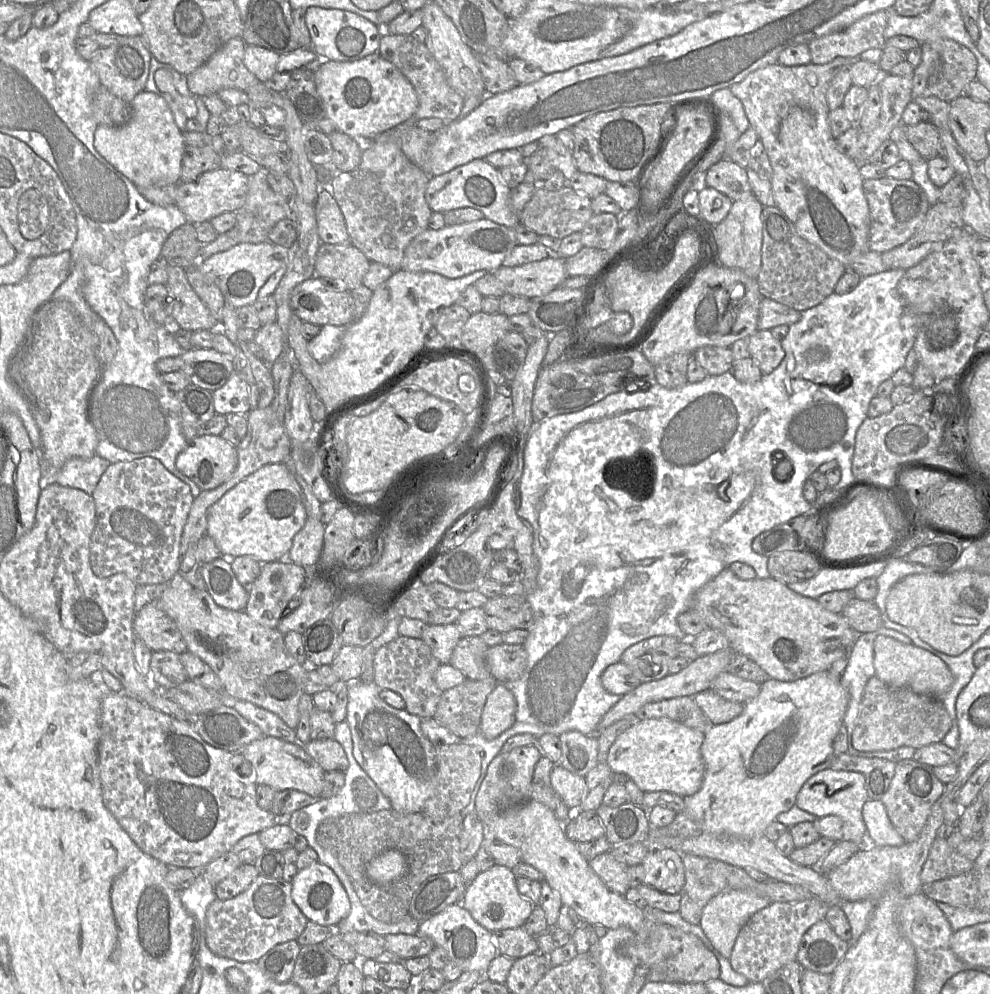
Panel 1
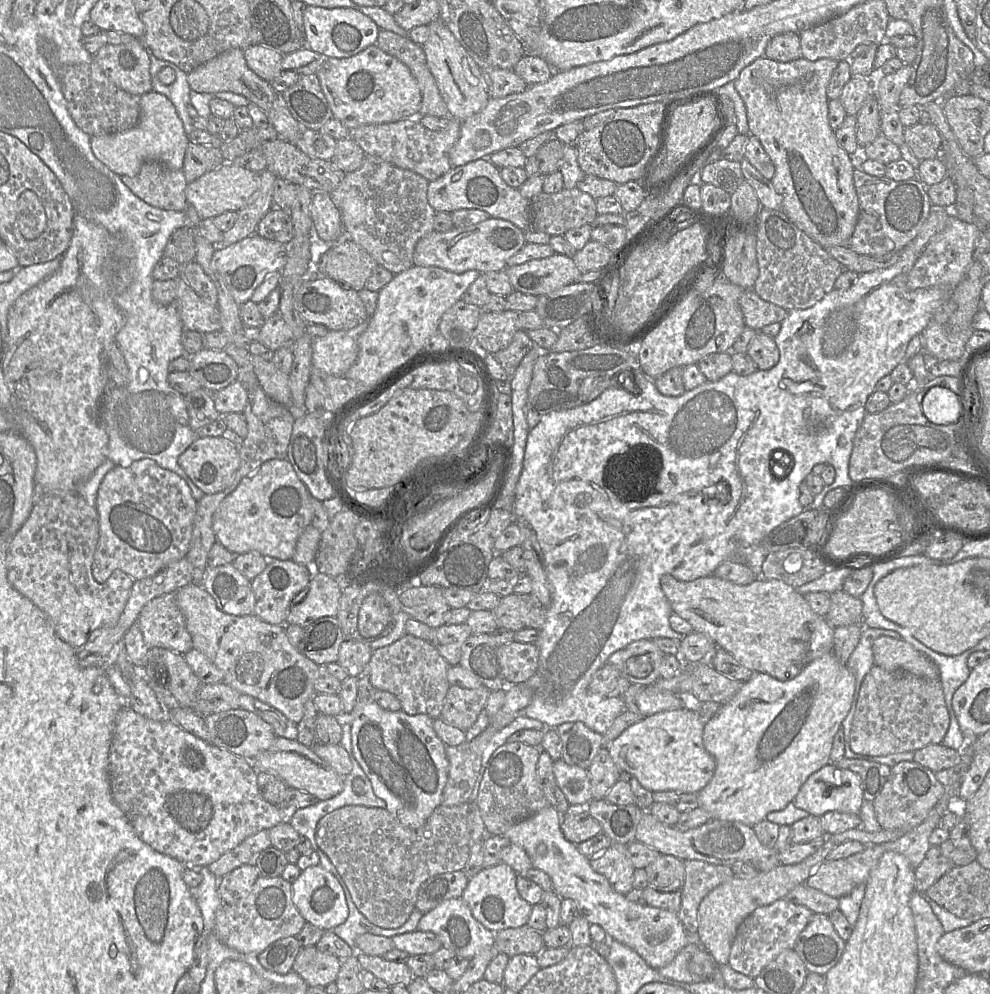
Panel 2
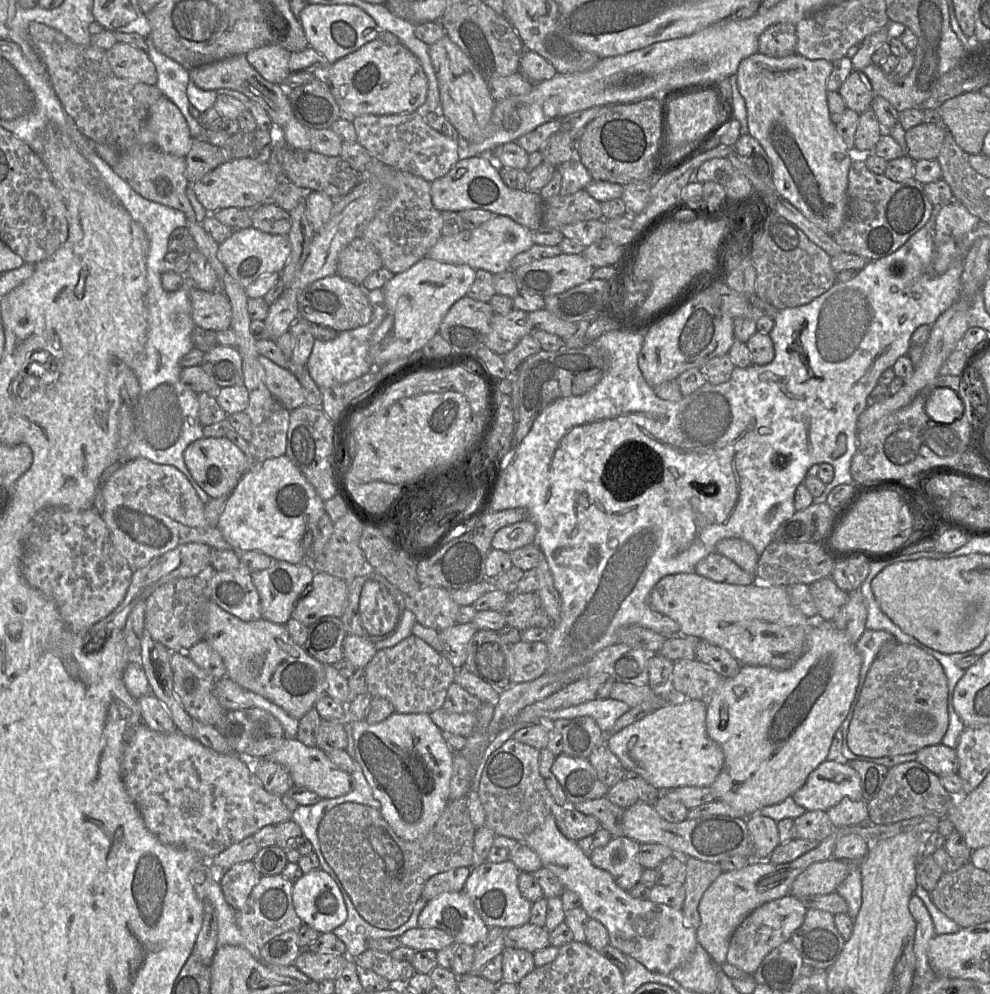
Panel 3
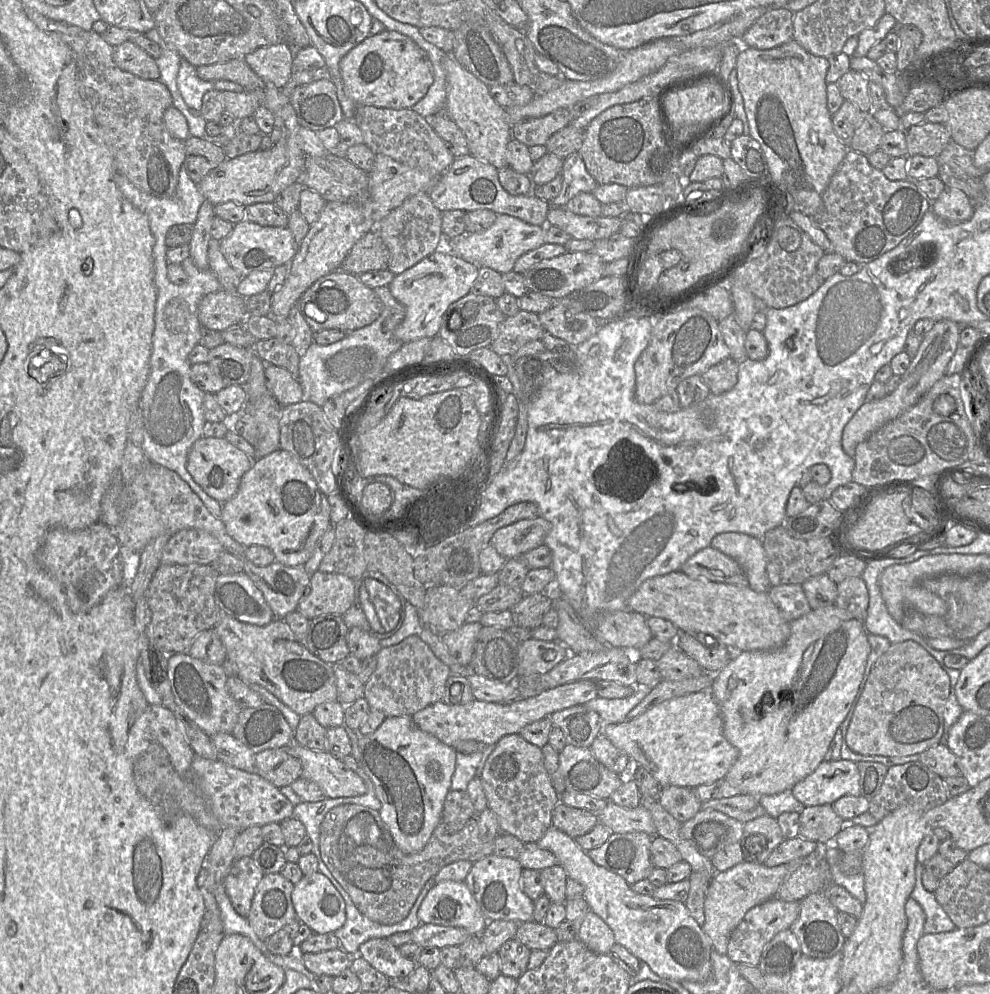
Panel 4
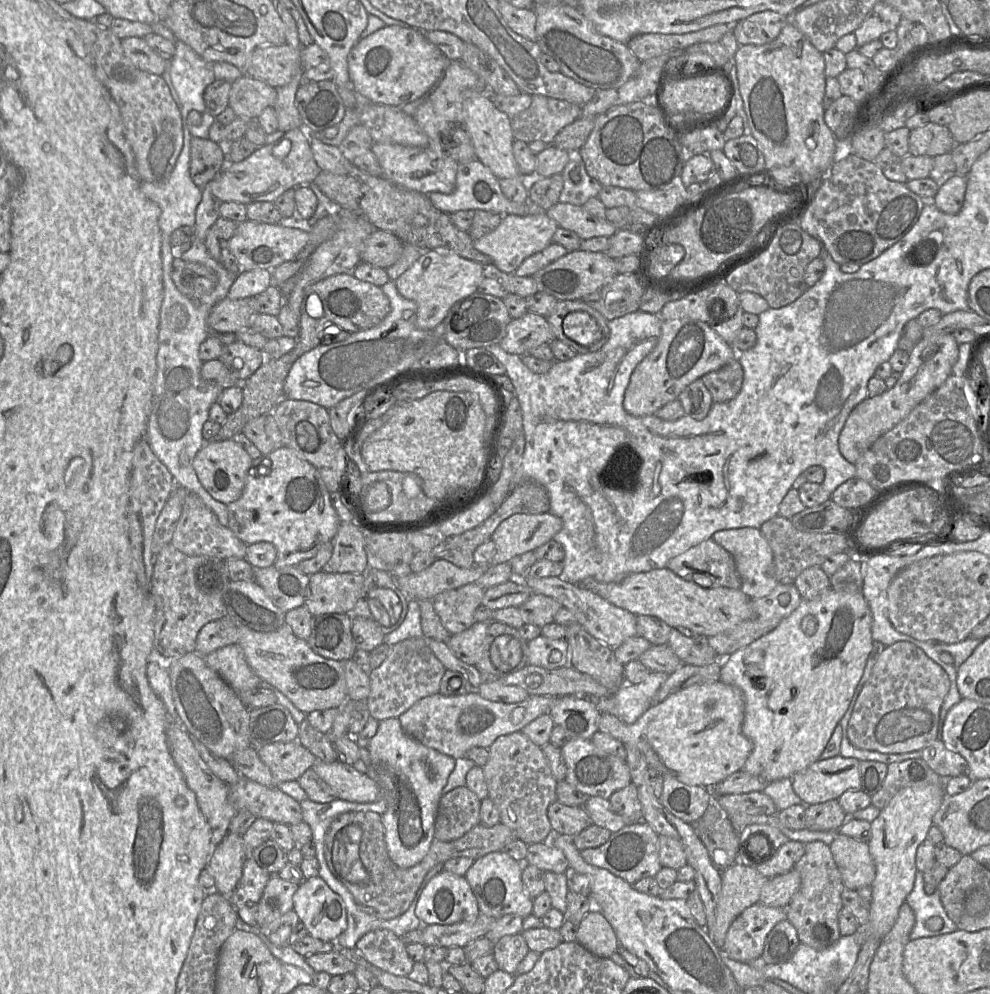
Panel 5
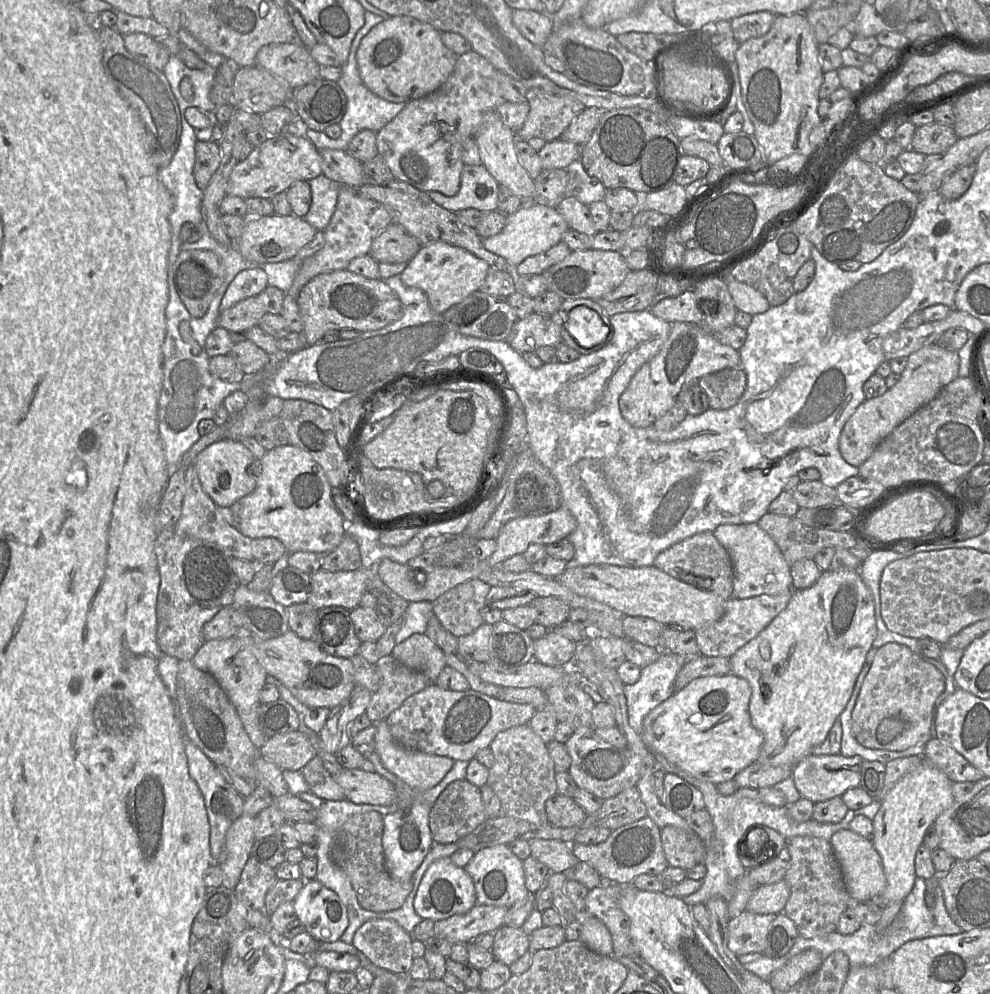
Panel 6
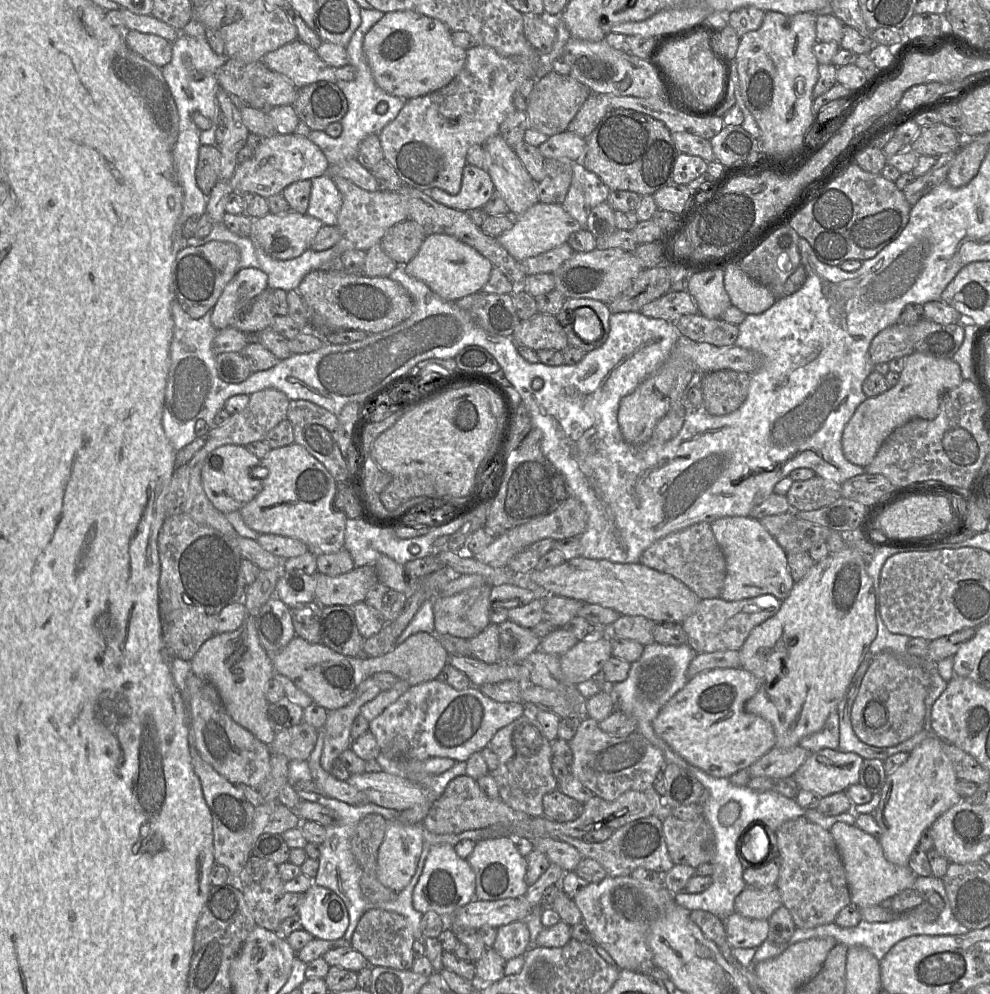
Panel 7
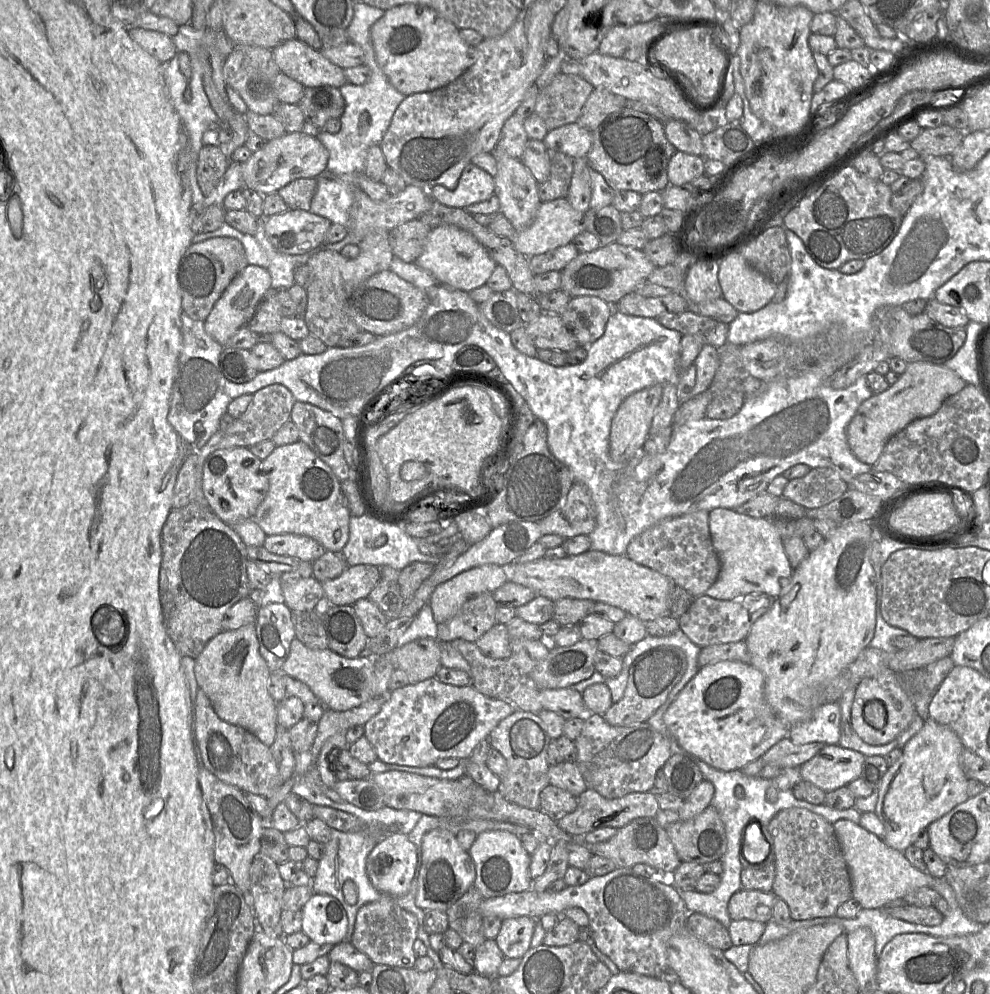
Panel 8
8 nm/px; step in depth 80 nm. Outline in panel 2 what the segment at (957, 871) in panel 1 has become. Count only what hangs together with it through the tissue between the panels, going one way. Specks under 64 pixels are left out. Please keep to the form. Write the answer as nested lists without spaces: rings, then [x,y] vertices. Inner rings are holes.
[[[931,846],[922,863],[914,870],[915,892],[925,893],[944,874],[956,867],[943,856],[939,846]]]

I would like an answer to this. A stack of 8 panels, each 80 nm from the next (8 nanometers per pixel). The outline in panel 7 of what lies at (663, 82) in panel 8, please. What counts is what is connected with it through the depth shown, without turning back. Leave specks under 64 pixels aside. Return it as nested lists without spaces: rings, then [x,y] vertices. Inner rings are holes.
[[[570,37],[565,45],[563,56],[571,67],[569,76],[588,86],[592,93],[662,98],[661,81],[648,59],[641,59],[617,50],[604,39],[592,42]]]

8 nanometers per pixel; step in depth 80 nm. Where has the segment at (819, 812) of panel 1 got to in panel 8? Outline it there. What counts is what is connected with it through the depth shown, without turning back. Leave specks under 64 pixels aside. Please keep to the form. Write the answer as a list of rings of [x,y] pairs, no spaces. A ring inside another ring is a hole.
[[[839,744],[824,745],[813,758],[800,766],[802,781],[812,783],[826,793],[831,792],[859,778],[865,758],[862,753],[842,748]]]

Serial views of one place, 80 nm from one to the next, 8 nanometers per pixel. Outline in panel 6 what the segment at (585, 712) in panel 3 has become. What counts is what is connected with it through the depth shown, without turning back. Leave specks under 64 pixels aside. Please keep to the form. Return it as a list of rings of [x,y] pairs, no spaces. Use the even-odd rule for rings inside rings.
[[[660,650],[657,661],[641,668],[636,683],[623,686],[629,725],[640,736],[645,716],[675,693],[675,678],[687,661],[680,655]]]

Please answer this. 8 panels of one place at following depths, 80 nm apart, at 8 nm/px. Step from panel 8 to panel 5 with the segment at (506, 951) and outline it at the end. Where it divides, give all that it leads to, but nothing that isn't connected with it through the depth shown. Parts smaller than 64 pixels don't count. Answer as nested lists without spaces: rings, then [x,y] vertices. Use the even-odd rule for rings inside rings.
[[[520,933],[503,936],[493,947],[493,955],[498,964],[498,969],[515,975],[518,964],[529,950]]]

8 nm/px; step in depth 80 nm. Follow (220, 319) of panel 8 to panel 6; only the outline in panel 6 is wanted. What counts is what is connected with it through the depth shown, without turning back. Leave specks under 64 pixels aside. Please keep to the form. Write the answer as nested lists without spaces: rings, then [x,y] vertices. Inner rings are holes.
[[[253,266],[239,272],[229,285],[221,301],[220,313],[242,300],[260,294],[267,286],[267,273],[260,267]]]

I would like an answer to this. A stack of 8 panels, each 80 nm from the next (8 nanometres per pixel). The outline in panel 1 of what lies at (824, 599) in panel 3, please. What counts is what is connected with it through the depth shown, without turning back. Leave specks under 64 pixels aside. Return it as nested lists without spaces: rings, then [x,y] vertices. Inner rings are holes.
[[[854,597],[844,607],[841,615],[859,633],[874,632],[883,627],[881,613],[873,601]]]

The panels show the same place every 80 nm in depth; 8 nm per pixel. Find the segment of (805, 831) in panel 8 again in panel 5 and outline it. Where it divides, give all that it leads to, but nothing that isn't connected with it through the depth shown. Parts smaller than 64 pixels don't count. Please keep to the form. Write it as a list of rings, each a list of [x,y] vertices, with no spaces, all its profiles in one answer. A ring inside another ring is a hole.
[[[822,841],[805,843],[805,853],[793,869],[799,873],[801,883],[786,906],[787,919],[795,927],[801,943],[816,950],[828,948],[841,937],[839,913],[843,909],[841,894],[845,888],[829,845]]]

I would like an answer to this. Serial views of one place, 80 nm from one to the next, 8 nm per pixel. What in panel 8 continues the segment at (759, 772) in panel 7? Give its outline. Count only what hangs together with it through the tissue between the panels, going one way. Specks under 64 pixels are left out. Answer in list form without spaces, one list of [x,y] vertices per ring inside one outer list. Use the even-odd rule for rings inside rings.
[[[786,737],[765,752],[761,759],[764,766],[773,765],[779,768],[800,767],[813,758],[824,745],[821,742],[797,745]]]

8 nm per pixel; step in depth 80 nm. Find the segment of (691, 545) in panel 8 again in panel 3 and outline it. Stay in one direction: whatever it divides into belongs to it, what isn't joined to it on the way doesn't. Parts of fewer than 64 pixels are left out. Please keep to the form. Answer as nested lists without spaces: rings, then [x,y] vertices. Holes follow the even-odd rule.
[[[716,551],[699,561],[694,573],[715,582],[734,585],[750,585],[755,581],[755,575],[745,572],[732,560]]]

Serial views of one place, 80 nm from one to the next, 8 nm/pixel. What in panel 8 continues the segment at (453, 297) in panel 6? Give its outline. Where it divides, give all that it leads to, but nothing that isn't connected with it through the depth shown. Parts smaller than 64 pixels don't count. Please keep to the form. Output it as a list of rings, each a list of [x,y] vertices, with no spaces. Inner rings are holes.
[[[441,225],[430,232],[424,251],[415,261],[435,279],[452,289],[470,292],[486,284],[497,263],[469,232],[452,225]]]

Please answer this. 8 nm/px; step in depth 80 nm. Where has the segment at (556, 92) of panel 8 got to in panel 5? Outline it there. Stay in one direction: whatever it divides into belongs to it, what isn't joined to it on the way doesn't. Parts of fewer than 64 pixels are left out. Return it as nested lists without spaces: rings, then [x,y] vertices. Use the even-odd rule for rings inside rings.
[[[531,95],[531,105],[526,110],[511,119],[511,127],[515,140],[524,141],[527,144],[534,141],[542,141],[551,145],[555,136],[567,125],[580,118],[581,106],[543,95]]]

